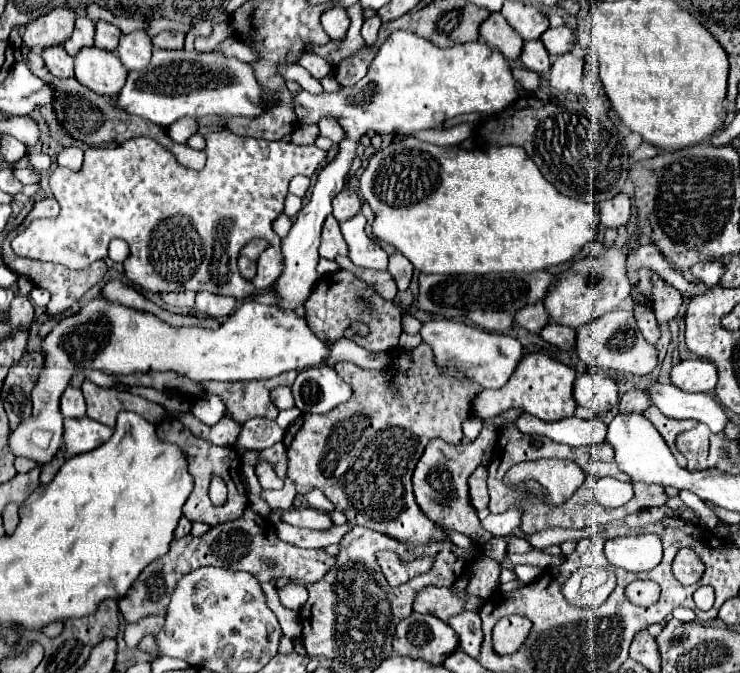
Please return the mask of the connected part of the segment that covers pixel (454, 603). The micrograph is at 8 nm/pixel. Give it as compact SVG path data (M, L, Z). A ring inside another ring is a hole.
M426 586L422 588L422 592L416 594L414 598L414 612L420 614L432 614L440 620L448 620L450 616L462 612L462 600L454 600L454 596L450 596L450 588L438 588L438 586Z

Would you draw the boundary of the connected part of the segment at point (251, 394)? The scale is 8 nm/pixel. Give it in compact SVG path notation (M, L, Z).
M292 370L292 372L284 372L284 374L280 374L276 378L268 378L268 380L250 380L250 382L204 382L202 384L202 390L204 390L204 394L218 394L218 396L222 396L226 400L226 416L228 418L234 418L240 424L244 424L246 420L256 418L256 416L276 420L278 408L270 402L270 390L276 388L276 386L290 386L296 376L298 376L298 372Z

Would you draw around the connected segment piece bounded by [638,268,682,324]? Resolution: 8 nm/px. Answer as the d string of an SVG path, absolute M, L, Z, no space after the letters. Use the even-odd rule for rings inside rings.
M648 268L638 270L638 284L642 284L642 288L650 288L650 294L654 296L654 314L660 324L676 318L682 306L682 294L674 286Z

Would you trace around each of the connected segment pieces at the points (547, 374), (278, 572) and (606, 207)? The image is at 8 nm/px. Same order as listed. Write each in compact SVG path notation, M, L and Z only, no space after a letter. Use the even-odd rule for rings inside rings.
M540 352L524 354L522 360L518 362L514 374L502 388L498 390L483 389L482 392L478 392L478 396L474 398L472 404L472 414L482 420L492 420L494 416L506 412L510 408L522 408L524 412L528 412L544 422L570 418L570 416L574 416L574 410L578 406L576 400L572 398L574 378L576 378L576 372L570 366L566 366L558 360L552 360L546 354L540 354Z
M248 508L244 512L244 518L214 526L202 538L194 538L190 534L184 538L174 538L170 542L168 554L164 554L162 558L158 558L150 566L146 566L140 572L140 576L136 578L136 582L132 584L126 598L120 600L120 612L122 612L124 620L138 622L144 616L166 614L166 608L168 608L168 602L170 602L176 582L182 576L202 568L202 566L222 566L222 568L230 568L230 570L244 570L244 572L250 572L258 582L270 582L272 586L282 588L288 582L308 586L308 584L322 580L322 576L326 576L336 566L336 556L330 556L324 550L306 550L306 548L298 548L298 546L282 542L276 536L274 524L270 524L270 520L250 512L250 508ZM264 560L274 560L276 568L266 566Z
M620 192L614 200L600 204L600 222L606 228L620 228L630 220L630 198L628 194Z

